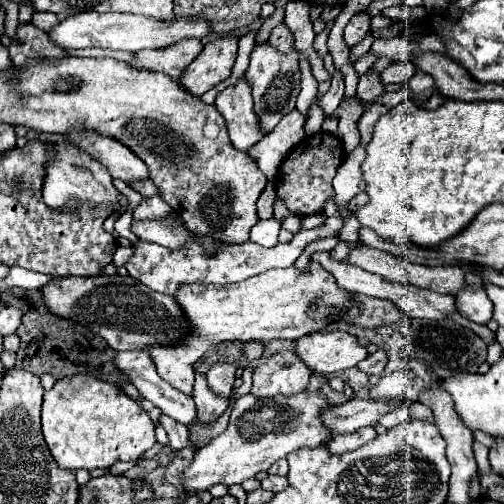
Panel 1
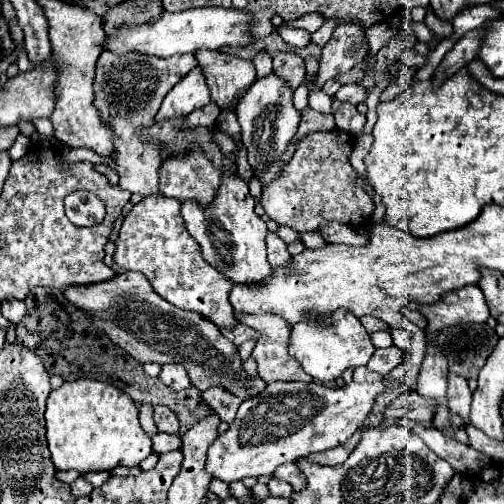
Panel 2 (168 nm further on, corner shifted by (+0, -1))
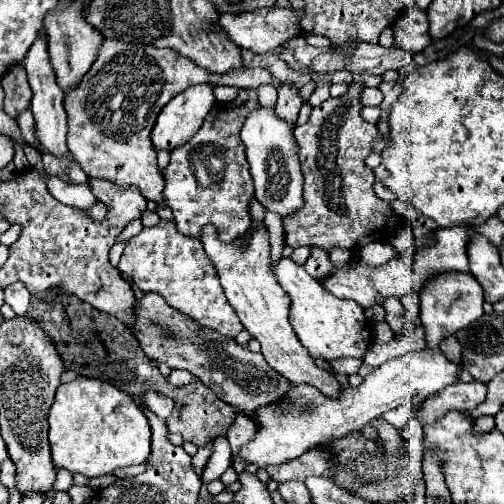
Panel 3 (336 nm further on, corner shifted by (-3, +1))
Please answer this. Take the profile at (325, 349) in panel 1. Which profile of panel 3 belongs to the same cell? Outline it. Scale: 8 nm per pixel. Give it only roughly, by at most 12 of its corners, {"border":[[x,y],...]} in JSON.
{"border":[[280,257],[290,323],[312,359],[364,359],[360,305],[326,293],[304,265]]}

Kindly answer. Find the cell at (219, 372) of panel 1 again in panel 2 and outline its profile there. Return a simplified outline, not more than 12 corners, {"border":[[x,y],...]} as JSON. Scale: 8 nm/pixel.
{"border":[[221,387],[203,391],[207,405],[227,425],[241,401]]}

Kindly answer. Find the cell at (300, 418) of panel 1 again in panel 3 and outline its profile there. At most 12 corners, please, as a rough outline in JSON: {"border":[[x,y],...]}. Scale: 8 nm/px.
{"border":[[440,349],[324,397],[290,385],[232,457],[282,465],[456,381]]}

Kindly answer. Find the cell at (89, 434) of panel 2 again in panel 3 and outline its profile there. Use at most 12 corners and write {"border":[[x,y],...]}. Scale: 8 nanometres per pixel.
{"border":[[76,377],[56,391],[52,461],[100,477],[150,457],[128,393]]}

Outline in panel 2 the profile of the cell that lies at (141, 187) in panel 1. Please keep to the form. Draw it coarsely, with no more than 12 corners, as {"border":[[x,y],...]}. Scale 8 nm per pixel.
{"border":[[103,51],[93,107],[121,187],[157,195],[153,125],[197,59]]}

